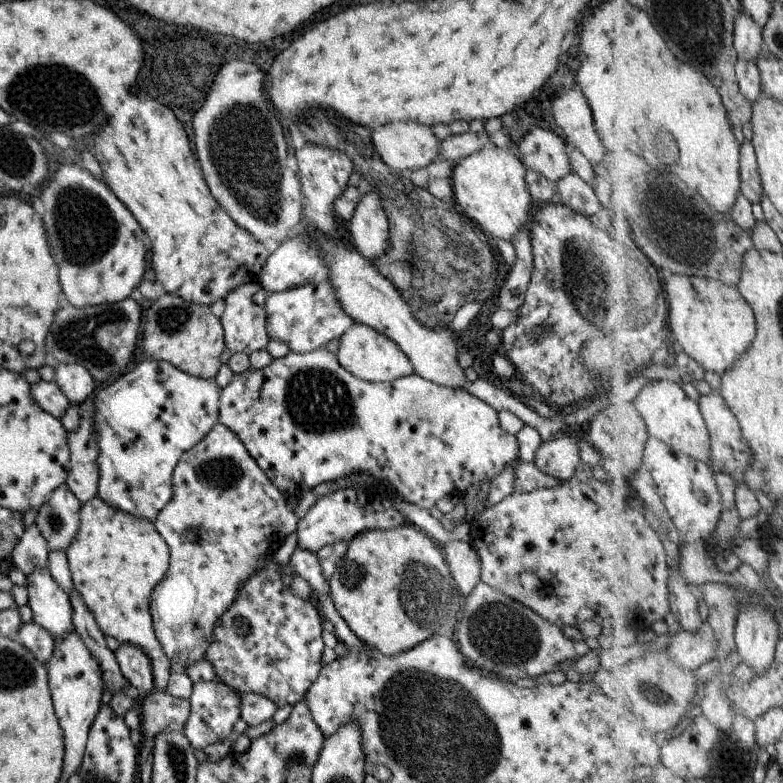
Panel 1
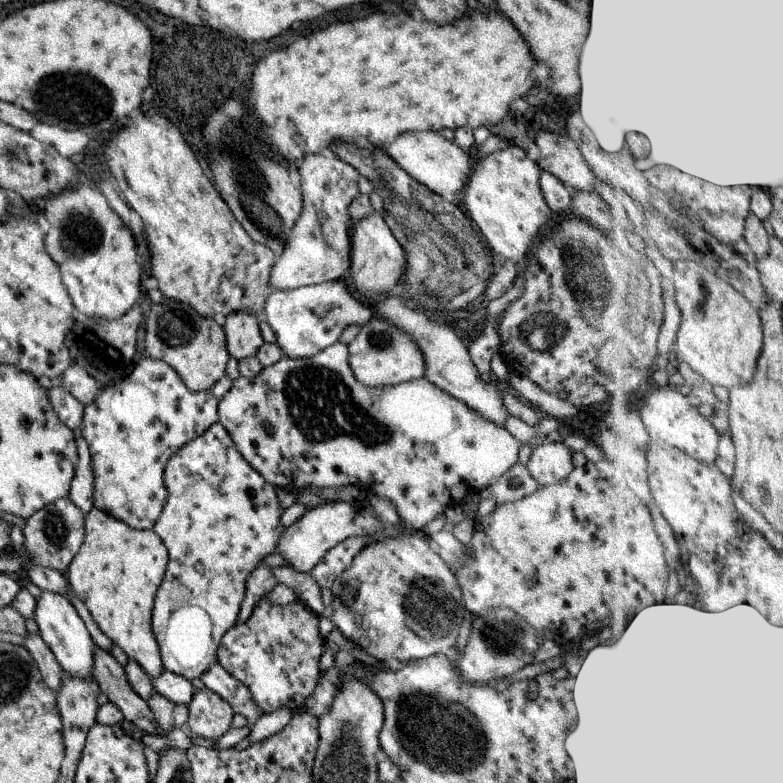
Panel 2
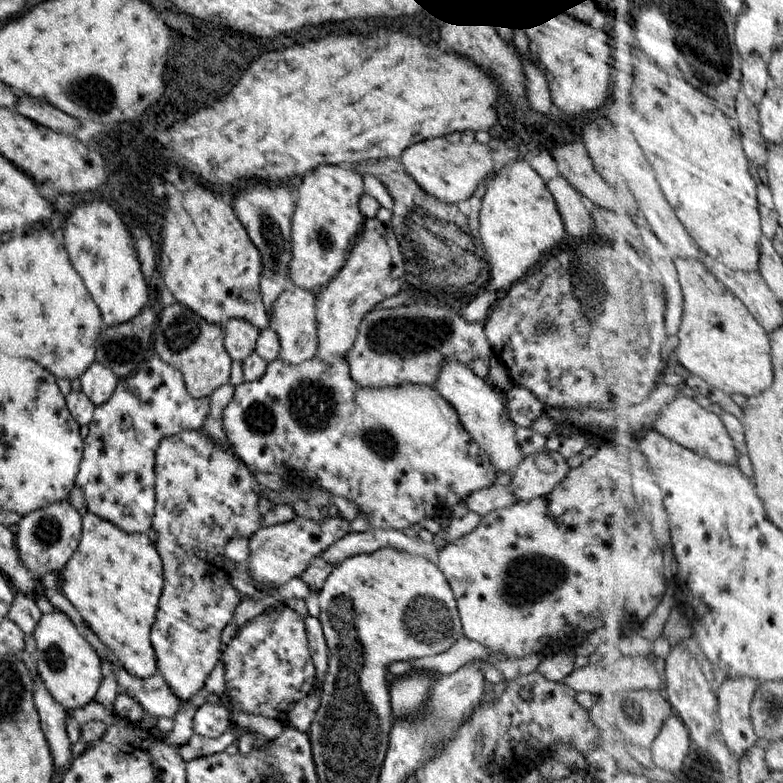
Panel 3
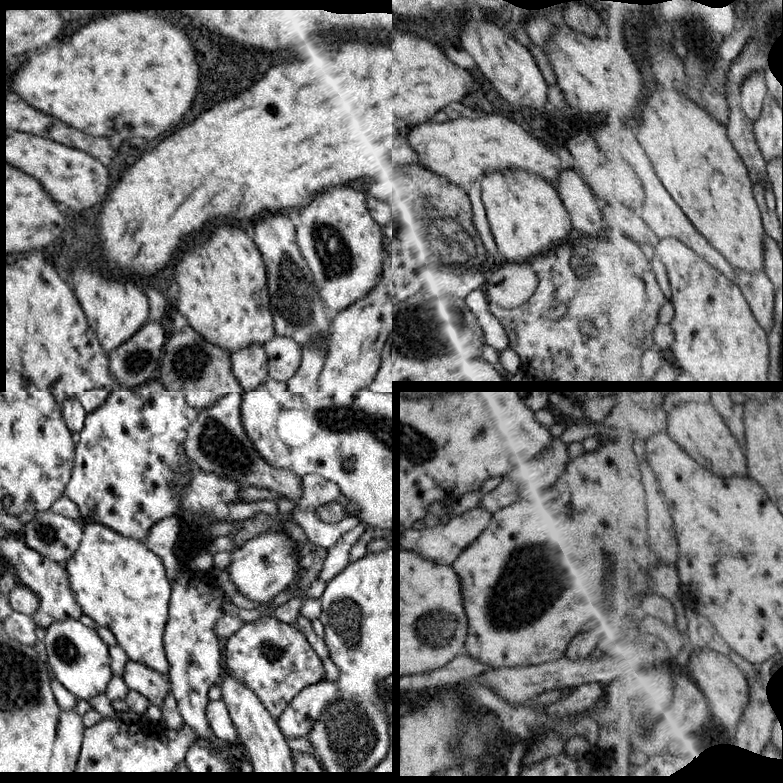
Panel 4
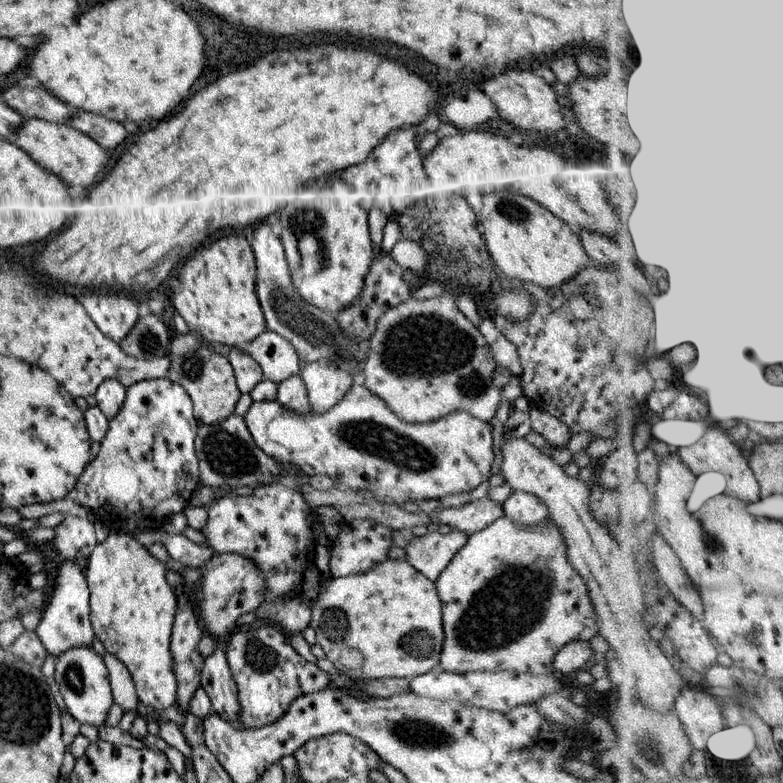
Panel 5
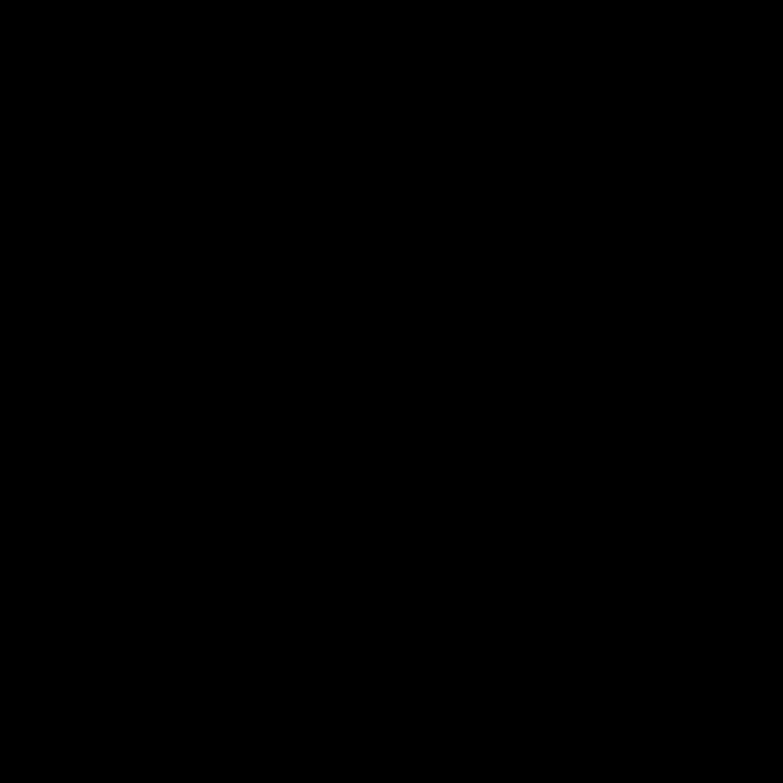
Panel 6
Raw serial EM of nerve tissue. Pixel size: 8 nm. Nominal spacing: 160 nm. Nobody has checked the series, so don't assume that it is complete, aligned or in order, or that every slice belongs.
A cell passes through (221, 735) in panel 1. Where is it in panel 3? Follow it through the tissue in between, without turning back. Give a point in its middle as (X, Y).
(212, 720)

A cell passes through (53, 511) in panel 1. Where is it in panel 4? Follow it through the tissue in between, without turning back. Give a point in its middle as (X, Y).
(52, 536)

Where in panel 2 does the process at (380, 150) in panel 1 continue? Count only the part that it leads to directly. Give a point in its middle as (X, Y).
(441, 165)

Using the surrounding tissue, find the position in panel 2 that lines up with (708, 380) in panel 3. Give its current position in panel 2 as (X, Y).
(702, 383)

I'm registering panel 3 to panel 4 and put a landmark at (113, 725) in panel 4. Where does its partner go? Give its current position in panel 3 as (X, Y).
(104, 746)

